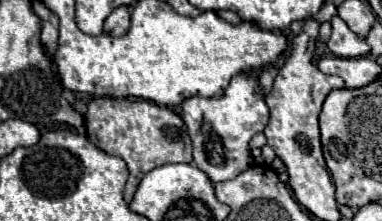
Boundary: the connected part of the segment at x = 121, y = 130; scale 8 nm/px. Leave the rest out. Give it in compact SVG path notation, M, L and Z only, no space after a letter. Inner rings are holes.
M96 97L88 103L84 115L88 139L106 151L108 155L122 157L130 169L130 177L124 189L124 201L130 203L140 179L166 163L192 163L192 141L188 129L180 115L168 107L158 107L156 103L144 99L114 99Z

